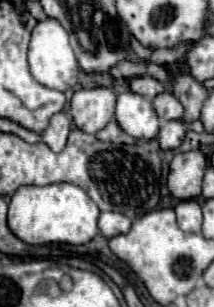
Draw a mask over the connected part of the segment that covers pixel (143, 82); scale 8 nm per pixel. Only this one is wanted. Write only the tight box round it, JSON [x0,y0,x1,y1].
[130,75,164,97]

